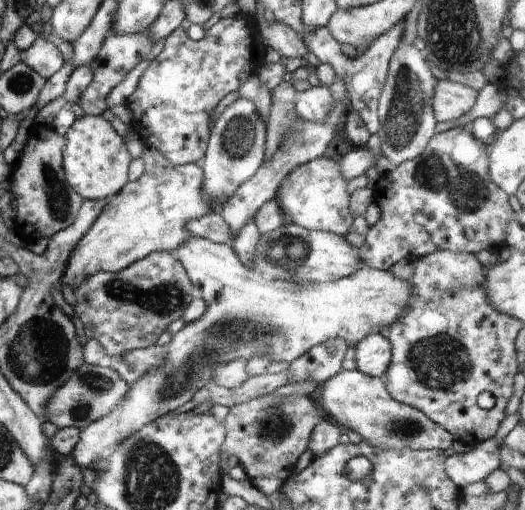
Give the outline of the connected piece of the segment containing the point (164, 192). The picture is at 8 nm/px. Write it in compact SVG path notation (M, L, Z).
M145 147L141 155L144 161L144 174L136 181L128 181L120 191L105 205L103 212L93 221L91 228L80 238L68 260L60 285L74 289L88 276L96 272L117 272L131 263L145 258L152 252L176 249L192 235L186 229L186 223L211 211L209 202L203 196L203 169L197 164L172 165L157 149Z

